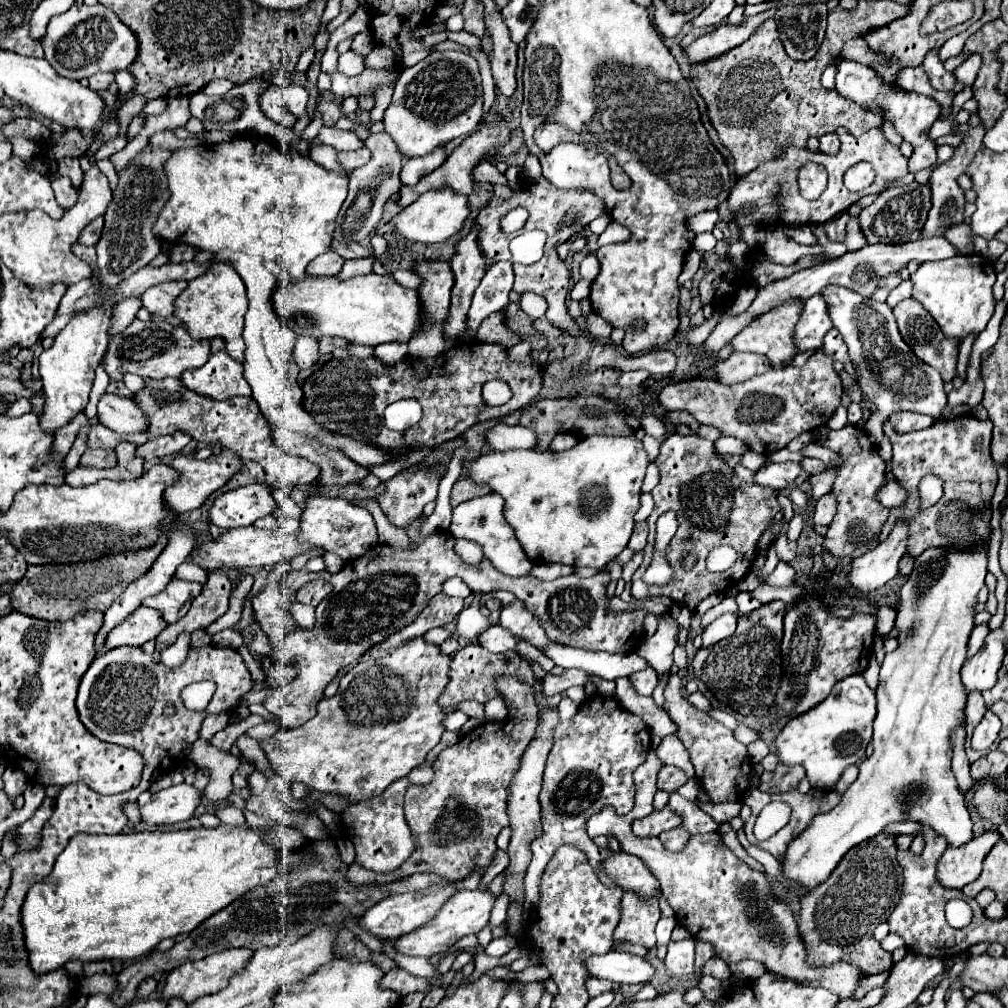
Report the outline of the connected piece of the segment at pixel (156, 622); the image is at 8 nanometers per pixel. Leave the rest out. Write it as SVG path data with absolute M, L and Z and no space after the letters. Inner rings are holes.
M139 606L133 614L129 614L119 626L115 626L105 640L105 650L119 646L141 646L151 638L157 638L165 622L161 622L161 614L157 610L149 610Z

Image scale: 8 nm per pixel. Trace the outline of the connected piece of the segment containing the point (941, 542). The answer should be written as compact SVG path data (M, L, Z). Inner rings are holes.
M961 416L949 422L935 422L933 426L899 434L885 420L883 432L893 446L893 476L909 492L905 506L891 510L887 524L881 530L881 540L889 536L893 526L903 518L909 524L906 553L913 558L921 556L927 548L955 548L969 550L981 540L987 540L993 532L991 526L991 498L997 486L997 466L993 464L989 442L991 442L991 420L979 420L975 416ZM925 474L935 474L943 480L943 498L919 512L919 480Z

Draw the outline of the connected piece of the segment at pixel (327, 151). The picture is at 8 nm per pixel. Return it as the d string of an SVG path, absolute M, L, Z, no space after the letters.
M327 146L311 148L311 160L321 164L327 170L335 170L335 172L339 172L343 176L349 176L349 172L345 172L345 170L341 170L341 166L337 166L337 152L333 148L327 148Z

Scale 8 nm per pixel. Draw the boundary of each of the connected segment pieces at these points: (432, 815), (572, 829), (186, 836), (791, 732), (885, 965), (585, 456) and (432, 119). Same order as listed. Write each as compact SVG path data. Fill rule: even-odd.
M497 676L495 678L495 690L497 694L501 694L505 698L505 704L509 708L509 718L503 722L485 722L481 726L477 726L475 730L471 730L469 734L465 734L459 742L463 744L455 744L445 748L435 764L433 764L433 780L429 784L411 784L407 788L405 794L405 820L411 828L411 832L415 832L415 840L417 840L417 850L415 854L395 872L389 874L375 874L371 870L365 870L361 864L353 862L347 870L347 880L353 886L381 886L381 884L389 884L395 882L399 878L411 876L415 872L433 872L439 874L443 878L449 878L451 882L461 882L471 870L481 870L481 874L485 872L485 868L489 866L489 862L493 860L493 854L497 850L497 836L499 832L509 826L509 816L505 812L507 808L507 796L509 796L509 782L513 778L513 774L517 772L517 766L521 762L521 754L525 750L525 746L529 744L529 740L533 738L533 730L537 726L537 704L535 704L535 696L533 696L533 688L517 678L511 676Z
M595 692L579 704L567 734L553 744L543 774L543 790L539 794L543 836L531 844L533 860L525 874L527 920L533 918L539 906L541 874L549 864L551 856L555 854L555 850L563 844L571 844L583 850L589 864L595 868L597 876L605 884L615 886L609 880L609 876L601 872L601 862L611 852L609 848L597 848L587 835L585 822L605 806L611 806L619 816L627 814L633 808L633 798L635 798L633 770L645 762L649 748L651 748L651 738L645 722L639 716L627 712L613 696L601 696Z
M221 824L219 828L199 828L199 830L177 830L177 832L133 832L133 834L115 834L115 836L87 836L87 834L77 834L73 840L69 840L67 848L57 856L55 860L55 870L41 882L33 884L23 900L21 906L21 926L23 926L23 936L25 936L25 950L29 954L29 966L35 976L59 970L65 966L69 960L81 960L81 962L97 962L97 960L135 960L139 956L145 956L151 952L161 940L165 938L175 938L177 934L191 932L195 930L205 918L209 918L213 912L225 908L233 898L239 898L245 894L245 890L251 890L253 886L265 884L273 880L279 872L279 850L275 846L269 846L261 840L265 832L269 832L273 826L269 826L263 832L253 832L249 826L241 828L231 828L227 824Z
M853 674L837 682L837 686L831 690L829 698L821 702L821 706L815 706L813 710L801 714L801 718L793 718L785 724L785 728L777 736L779 762L801 764L813 788L833 790L843 770L851 764L857 764L865 756L875 714L875 692L865 684L861 674Z
M877 834L853 846L831 876L801 898L799 930L809 950L811 966L829 966L839 960L849 960L861 966L865 974L889 970L893 964L891 954L873 938L873 930L877 922L881 924L889 918L895 902L901 898L903 878L895 852L895 838Z
M587 436L565 452L537 452L513 450L483 454L475 462L463 464L463 476L475 482L485 482L493 492L505 498L505 520L515 530L529 560L559 562L567 566L589 566L601 570L611 562L629 542L633 532L633 516L639 508L641 484L649 466L649 454L643 442L629 436Z
M431 52L425 60L403 70L383 124L401 154L413 158L425 156L441 144L473 132L479 126L481 108L483 88L477 60L463 52Z

